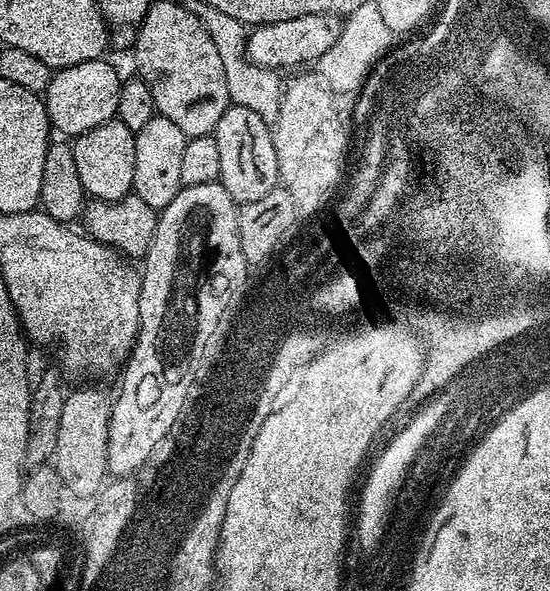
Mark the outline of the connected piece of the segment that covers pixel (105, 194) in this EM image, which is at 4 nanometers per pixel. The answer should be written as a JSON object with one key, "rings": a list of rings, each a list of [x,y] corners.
{"rings":[[[118,119],[103,123],[72,142],[79,183],[94,201],[118,201],[133,193],[135,179],[135,133]]]}

